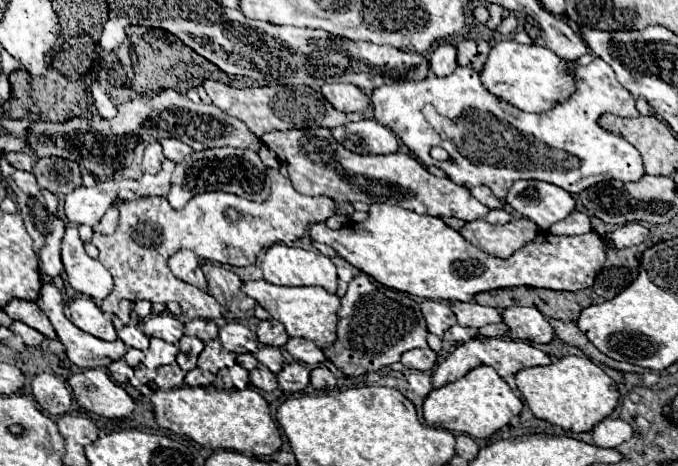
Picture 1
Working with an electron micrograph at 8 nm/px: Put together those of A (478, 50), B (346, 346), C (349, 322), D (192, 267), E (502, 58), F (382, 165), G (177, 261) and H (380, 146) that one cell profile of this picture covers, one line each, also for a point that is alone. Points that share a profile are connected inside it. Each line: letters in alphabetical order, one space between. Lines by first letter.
A
B C
D G
E
F
H

